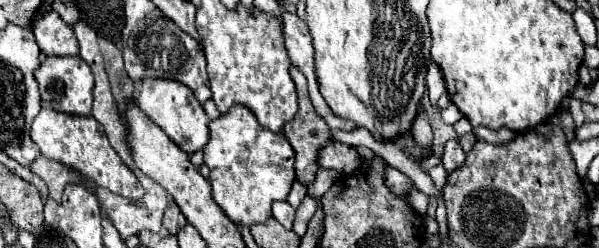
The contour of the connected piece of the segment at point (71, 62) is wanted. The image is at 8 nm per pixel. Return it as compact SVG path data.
M46 57L40 67L34 71L34 77L40 85L40 95L42 95L42 105L52 107L60 113L72 113L72 115L90 115L92 111L92 87L94 87L94 77L84 63L84 59L76 57Z

